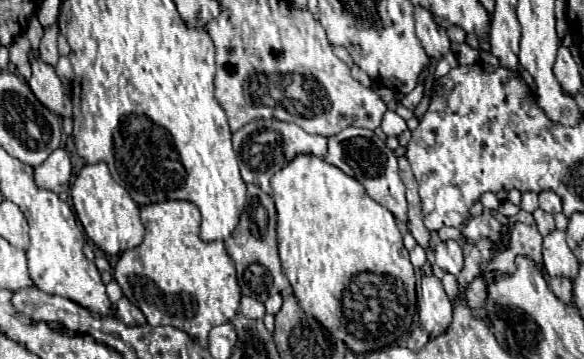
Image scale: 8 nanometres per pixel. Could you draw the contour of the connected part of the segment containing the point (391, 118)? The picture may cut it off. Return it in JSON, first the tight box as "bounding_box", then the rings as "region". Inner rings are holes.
{"bounding_box":[381,110,407,136],"region":[[[389,110],[389,112],[385,112],[385,116],[383,116],[381,128],[383,128],[383,132],[385,132],[387,136],[399,136],[399,134],[407,128],[407,124],[405,124],[405,120],[403,120],[395,110]]]}

